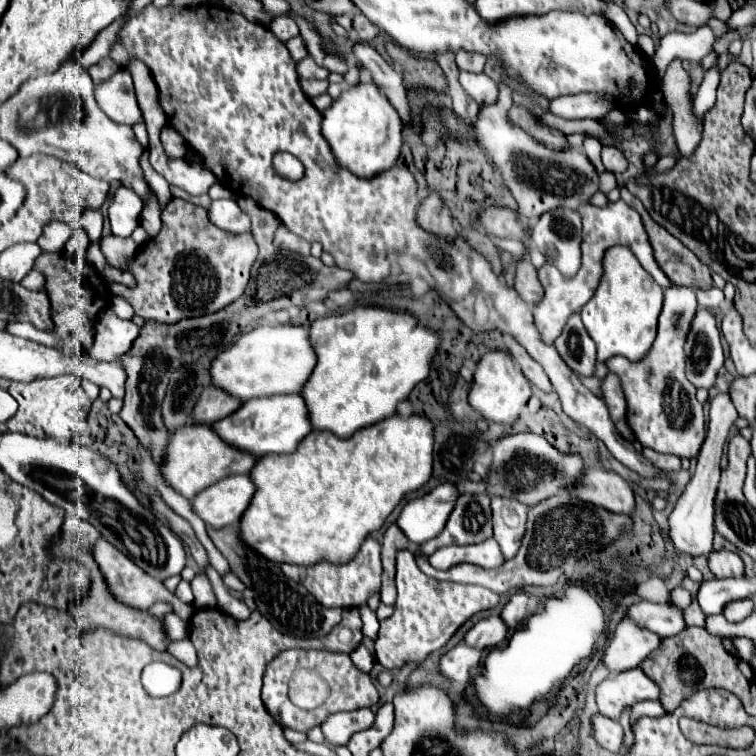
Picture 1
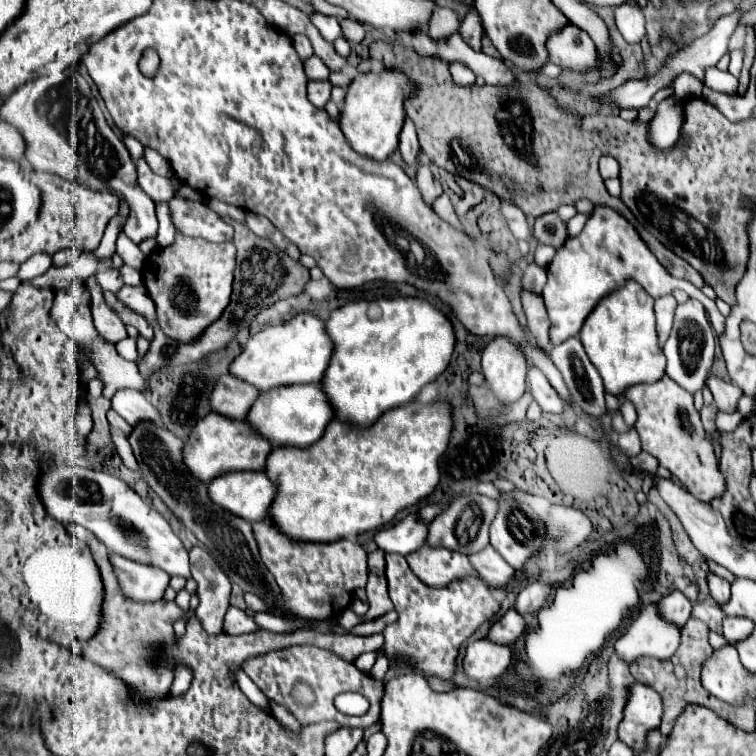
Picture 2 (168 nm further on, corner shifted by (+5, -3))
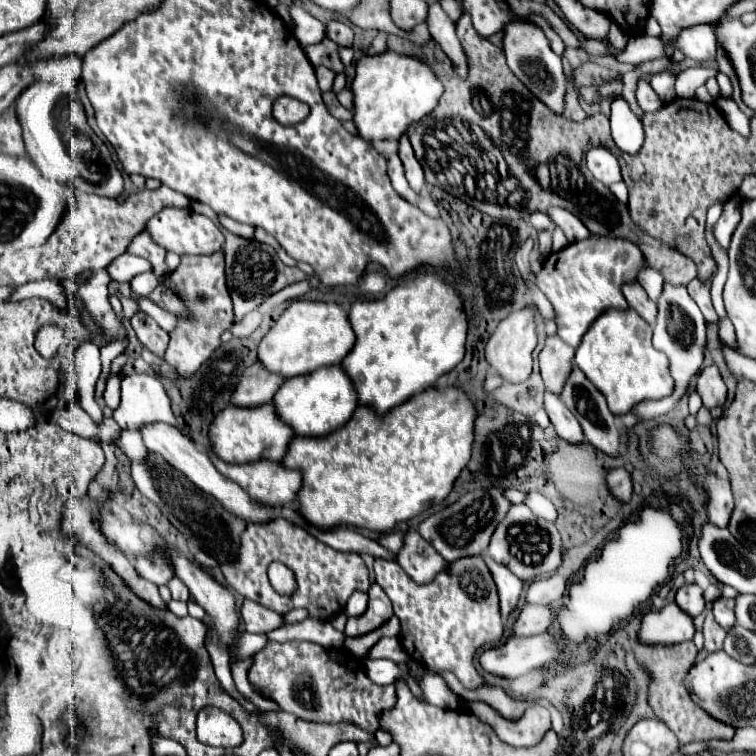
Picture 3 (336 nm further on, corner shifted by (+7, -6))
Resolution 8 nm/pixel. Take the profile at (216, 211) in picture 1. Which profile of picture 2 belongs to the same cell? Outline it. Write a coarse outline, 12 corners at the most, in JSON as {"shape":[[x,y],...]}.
{"shape":[[172,197],[174,229],[210,243],[232,241],[232,227],[206,203]]}

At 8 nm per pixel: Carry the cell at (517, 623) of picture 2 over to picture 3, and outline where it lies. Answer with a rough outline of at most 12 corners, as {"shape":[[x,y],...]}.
{"shape":[[526,604],[512,628],[514,636],[548,630],[552,610]]}

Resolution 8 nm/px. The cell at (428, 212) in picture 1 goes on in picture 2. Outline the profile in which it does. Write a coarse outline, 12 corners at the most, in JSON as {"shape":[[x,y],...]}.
{"shape":[[422,163],[416,185],[428,205],[442,193],[442,185]]}

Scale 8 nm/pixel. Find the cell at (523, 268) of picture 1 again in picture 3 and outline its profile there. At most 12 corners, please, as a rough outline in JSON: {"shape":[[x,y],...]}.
{"shape":[[546,336],[540,372],[546,390],[558,394],[572,366],[574,348]]}

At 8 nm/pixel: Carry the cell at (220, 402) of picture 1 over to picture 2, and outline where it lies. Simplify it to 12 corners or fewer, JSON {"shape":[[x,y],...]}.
{"shape":[[224,375],[214,387],[212,409],[244,419],[260,391]]}

